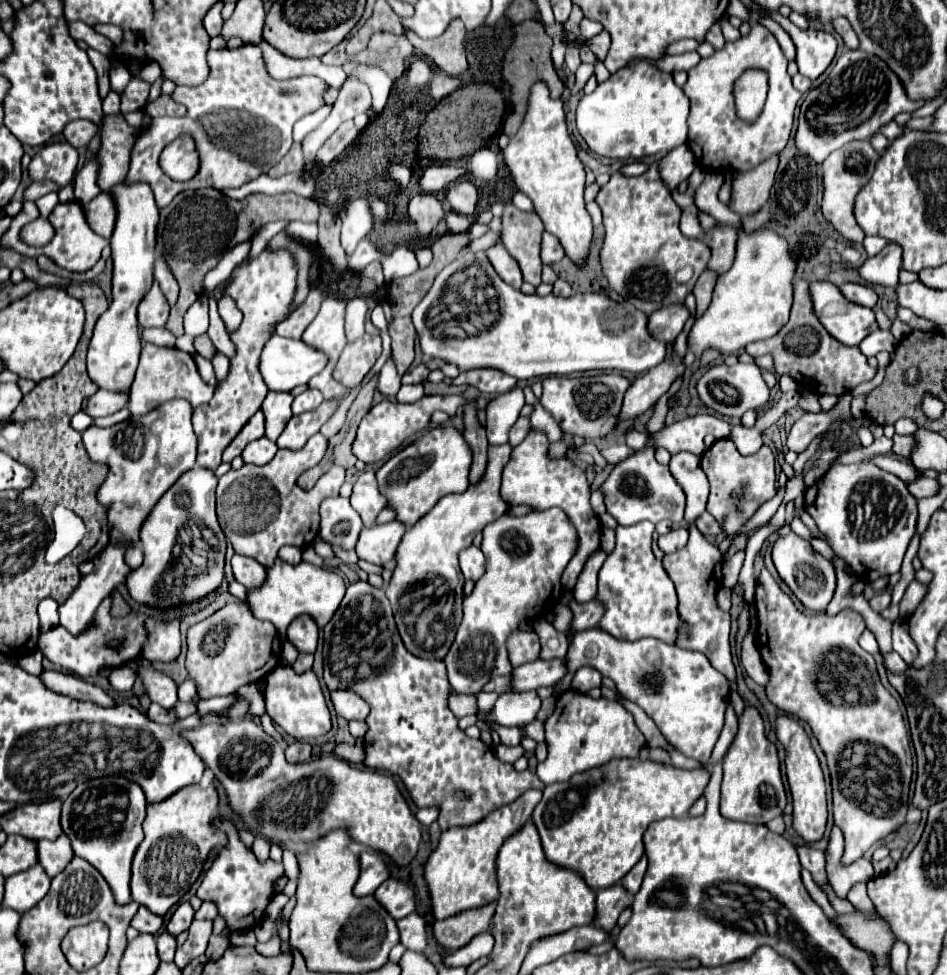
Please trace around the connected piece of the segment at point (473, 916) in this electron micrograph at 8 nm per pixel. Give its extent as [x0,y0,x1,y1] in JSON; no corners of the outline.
[433,904,495,950]

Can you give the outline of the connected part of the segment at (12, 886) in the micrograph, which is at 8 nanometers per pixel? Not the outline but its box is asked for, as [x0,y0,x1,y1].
[1,864,51,912]

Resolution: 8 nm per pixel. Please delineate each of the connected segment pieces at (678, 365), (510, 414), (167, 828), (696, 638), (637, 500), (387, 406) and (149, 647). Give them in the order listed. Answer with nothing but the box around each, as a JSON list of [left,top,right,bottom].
[[619,354,685,422],[485,386,525,442],[131,784,227,916],[663,526,735,682],[601,446,685,526],[353,396,467,464],[143,618,181,662]]

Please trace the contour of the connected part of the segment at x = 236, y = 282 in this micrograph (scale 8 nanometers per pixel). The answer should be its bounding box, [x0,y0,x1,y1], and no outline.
[193,250,297,472]

